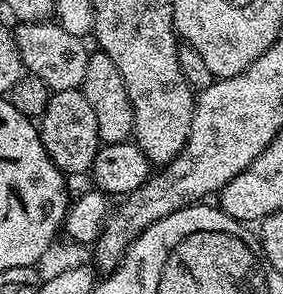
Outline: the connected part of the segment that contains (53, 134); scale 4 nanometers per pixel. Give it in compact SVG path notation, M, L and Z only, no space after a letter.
M56 91L51 94L44 113L37 120L38 136L48 157L67 177L91 170L98 155L100 140L96 129L96 112L88 105L88 97L77 91Z

